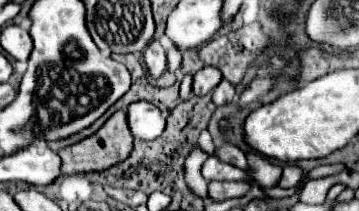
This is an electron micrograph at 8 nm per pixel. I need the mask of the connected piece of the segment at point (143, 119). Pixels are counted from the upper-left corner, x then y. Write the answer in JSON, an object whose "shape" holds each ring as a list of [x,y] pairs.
{"shape":[[[137,101],[129,105],[129,127],[133,137],[143,139],[143,141],[151,141],[157,139],[163,131],[165,131],[165,117],[161,115],[161,111],[149,103],[149,101]]]}

